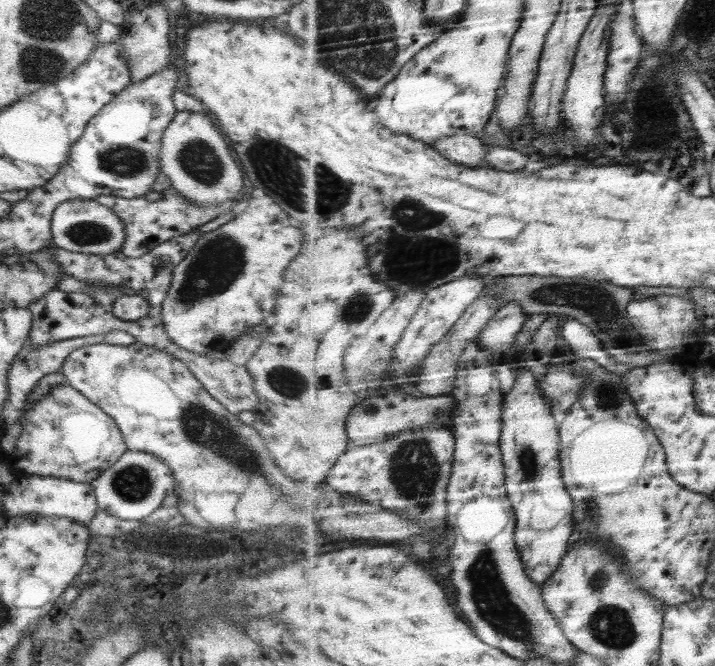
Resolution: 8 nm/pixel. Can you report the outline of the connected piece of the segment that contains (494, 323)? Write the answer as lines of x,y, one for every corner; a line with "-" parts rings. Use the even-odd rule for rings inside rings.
520,303
504,304
476,341
480,341
482,349
505,354
512,344
516,344
518,334
528,317
529,314

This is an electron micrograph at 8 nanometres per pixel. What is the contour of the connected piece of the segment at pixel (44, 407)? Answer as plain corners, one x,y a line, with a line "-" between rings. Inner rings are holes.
68,384
54,386
46,396
32,402
24,414
22,432
16,442
9,469
15,476
35,474
91,483
128,450
114,419
-
84,436
84,442
80,444

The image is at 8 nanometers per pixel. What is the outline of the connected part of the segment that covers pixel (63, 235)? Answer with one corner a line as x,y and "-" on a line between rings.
72,199
60,202
51,218
51,238
54,247
96,257
121,252
127,235
124,221
96,199

